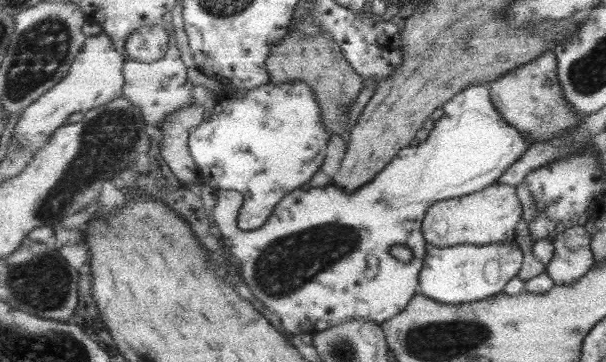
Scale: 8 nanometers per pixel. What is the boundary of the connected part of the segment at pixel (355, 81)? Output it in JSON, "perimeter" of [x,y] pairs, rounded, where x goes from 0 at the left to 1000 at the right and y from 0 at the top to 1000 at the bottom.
{"perimeter":[[[530,80],[518,102],[502,99],[493,86],[477,83],[470,102],[449,135],[441,171],[449,235],[469,235],[474,227],[507,227],[521,254],[528,290],[535,296],[535,329],[546,370],[568,370],[574,343],[574,290],[597,254],[599,210],[581,188],[579,171],[568,155],[566,138],[540,83]]]}

